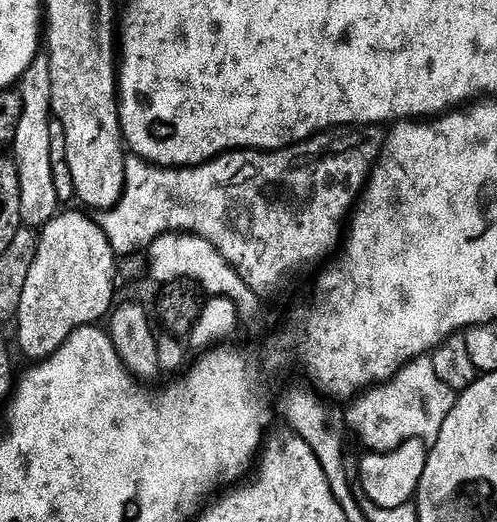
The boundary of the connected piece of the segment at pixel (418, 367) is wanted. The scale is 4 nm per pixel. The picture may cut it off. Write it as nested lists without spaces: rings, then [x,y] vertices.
[[[427,359],[410,362],[405,367],[408,374],[404,374],[404,390],[396,391],[384,382],[369,387],[348,404],[346,424],[367,453],[384,453],[410,439],[430,442],[441,431],[456,403],[457,391],[442,384]]]

